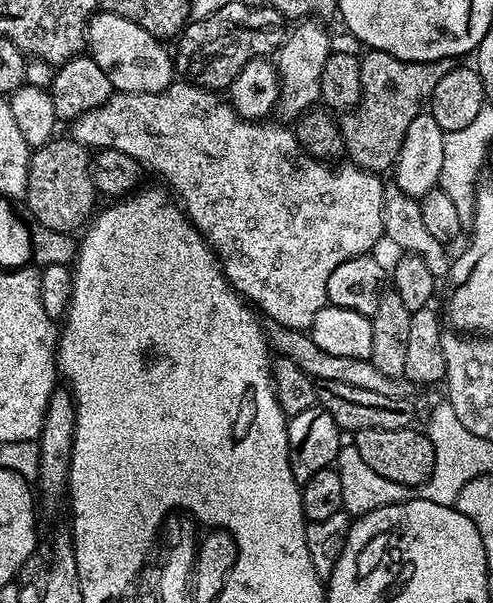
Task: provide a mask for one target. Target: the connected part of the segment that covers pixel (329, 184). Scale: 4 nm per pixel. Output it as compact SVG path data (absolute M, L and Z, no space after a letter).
M179 79L168 86L167 89L155 94L124 93L116 92L101 107L93 111L85 111L85 115L76 117L69 125L69 136L71 140L86 145L92 151L100 149L116 149L125 155L129 155L140 166L152 169L160 173L166 184L173 190L181 200L182 208L191 219L191 224L202 233L208 245L215 251L219 264L223 267L223 273L227 282L236 289L252 306L257 307L258 312L264 318L270 319L276 325L284 325L290 329L310 330L313 323L313 315L321 311L329 303L327 299L327 288L329 287L329 275L341 263L345 263L354 257L361 257L372 252L371 249L380 240L384 240L383 232L383 191L385 181L378 173L371 173L368 169L360 169L359 166L350 163L331 164L319 161L313 155L309 155L297 143L294 128L283 125L267 125L262 120L247 120L240 117L234 106L227 99L220 96L216 90L202 89L200 85L192 85L186 79Z

